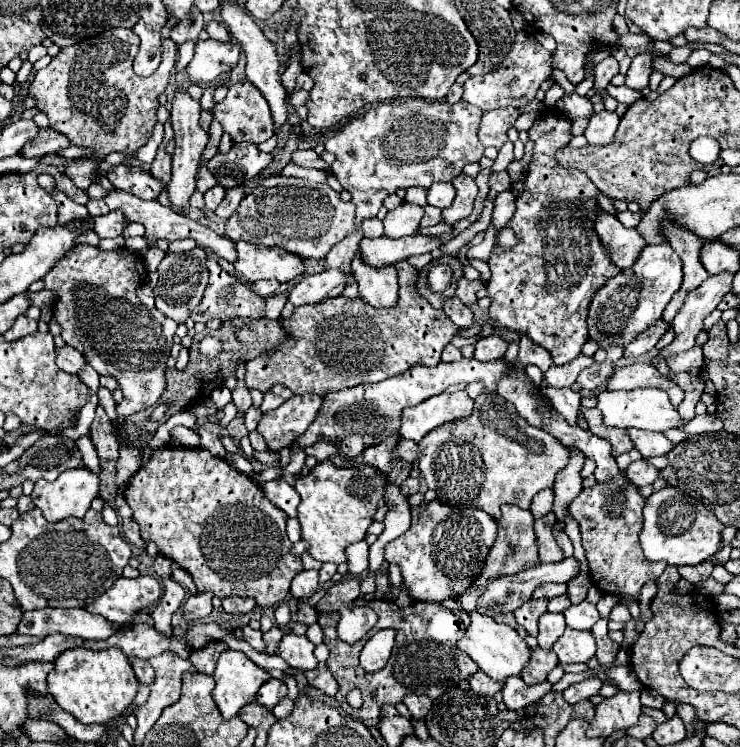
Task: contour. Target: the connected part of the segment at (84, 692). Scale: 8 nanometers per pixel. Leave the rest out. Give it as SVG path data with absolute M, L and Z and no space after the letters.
M84 648L68 650L56 658L54 664L56 668L48 674L48 692L62 710L70 712L82 724L108 724L110 720L122 716L124 710L130 708L140 686L128 658L124 652L118 652L118 648L100 652Z

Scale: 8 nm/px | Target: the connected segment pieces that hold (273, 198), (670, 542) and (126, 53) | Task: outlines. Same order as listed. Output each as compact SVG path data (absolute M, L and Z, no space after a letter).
M268 176L250 190L236 210L236 216L254 220L234 220L232 214L226 222L226 236L258 246L280 246L304 260L322 260L334 244L358 230L354 212L354 202L344 202L328 184L316 184L304 178Z
M664 488L654 492L644 506L644 530L640 534L640 544L644 556L650 562L664 560L668 564L684 566L684 564L700 564L708 560L720 548L724 526L718 518L700 506L694 498L684 496L676 488Z
M110 28L94 38L62 48L60 54L52 58L52 62L46 68L36 72L28 92L36 96L38 100L36 106L50 118L50 128L66 134L70 142L92 142L92 150L96 150L100 156L106 156L110 152L136 152L140 146L144 146L158 122L156 120L156 110L160 106L158 96L166 90L170 72L176 64L178 48L172 40L164 40L162 62L158 70L152 76L142 78L132 70L132 60L138 52L138 44L140 40L130 28Z

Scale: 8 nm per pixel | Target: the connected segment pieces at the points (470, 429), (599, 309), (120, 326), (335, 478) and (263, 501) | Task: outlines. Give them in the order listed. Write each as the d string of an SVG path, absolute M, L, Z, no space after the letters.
M480 394L474 402L474 412L468 418L442 424L418 442L418 468L428 488L438 494L438 502L450 506L482 508L498 520L502 516L502 504L530 508L532 498L540 490L552 488L554 476L568 464L570 456L566 452L566 446L554 440L554 436L550 436L548 432L526 424L526 420L522 420L516 414L518 412L514 412L514 404L506 404L506 400L502 400L498 394Z
M668 242L646 246L630 268L620 270L614 278L608 278L606 284L602 284L592 294L586 318L590 340L594 340L604 350L608 350L610 346L630 344L638 334L642 334L646 328L654 326L658 318L662 318L666 304L680 288L680 284L682 262L672 246Z
M80 244L74 248L68 256L58 260L54 268L44 276L46 290L52 290L56 296L56 308L54 308L54 320L62 328L62 338L68 346L80 350L88 364L102 376L112 376L118 380L124 400L116 406L116 412L120 416L134 414L138 410L144 410L158 402L162 392L166 390L164 380L164 368L166 360L170 356L172 348L172 336L176 332L176 322L168 316L164 316L158 308L146 308L138 296L136 290L146 280L146 264L142 258L130 254L128 250L102 250L98 246Z
M330 460L316 464L306 478L296 480L294 490L302 498L298 506L302 538L310 544L308 552L316 560L332 564L346 562L346 546L366 538L368 528L374 522L374 514L384 502L386 480L388 476L370 464L362 462L350 468L338 468Z
M164 446L160 450L156 450L150 458L150 462L146 464L144 470L140 470L134 478L130 478L130 488L126 490L124 494L128 506L132 508L134 512L134 520L138 522L140 526L140 534L142 534L142 540L152 540L156 542L158 546L158 552L166 558L170 558L172 562L176 562L178 566L182 566L194 580L198 592L212 592L214 596L218 598L228 598L228 596L250 596L258 602L258 606L264 606L264 608L272 608L272 606L278 606L284 602L286 594L290 592L290 582L296 574L300 574L304 568L302 568L302 560L298 556L292 554L292 542L288 540L288 534L286 534L286 520L288 520L288 514L284 510L280 510L278 506L274 506L266 496L264 492L250 480L250 476L244 476L240 474L238 470L234 470L230 464L226 464L226 460L222 458L216 458L212 456L210 452L206 450L198 450L198 448L170 448L170 446Z

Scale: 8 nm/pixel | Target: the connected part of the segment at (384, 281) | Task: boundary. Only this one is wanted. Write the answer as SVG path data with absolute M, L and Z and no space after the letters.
M358 254L352 260L352 272L358 280L360 298L372 308L394 308L398 304L398 278L394 266L364 268Z

